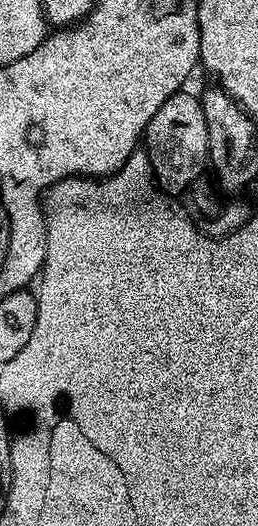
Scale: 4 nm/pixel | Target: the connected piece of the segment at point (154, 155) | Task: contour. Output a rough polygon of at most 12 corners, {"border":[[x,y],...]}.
{"border":[[174,92],[145,151],[155,183],[186,193],[208,167],[202,99]]}

